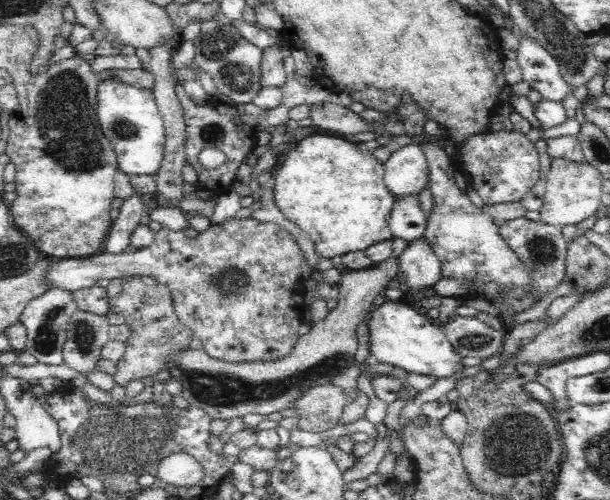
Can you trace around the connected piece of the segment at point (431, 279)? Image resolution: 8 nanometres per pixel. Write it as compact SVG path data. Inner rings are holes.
M424 238L410 242L397 259L404 282L414 294L424 294L442 280L440 259Z

